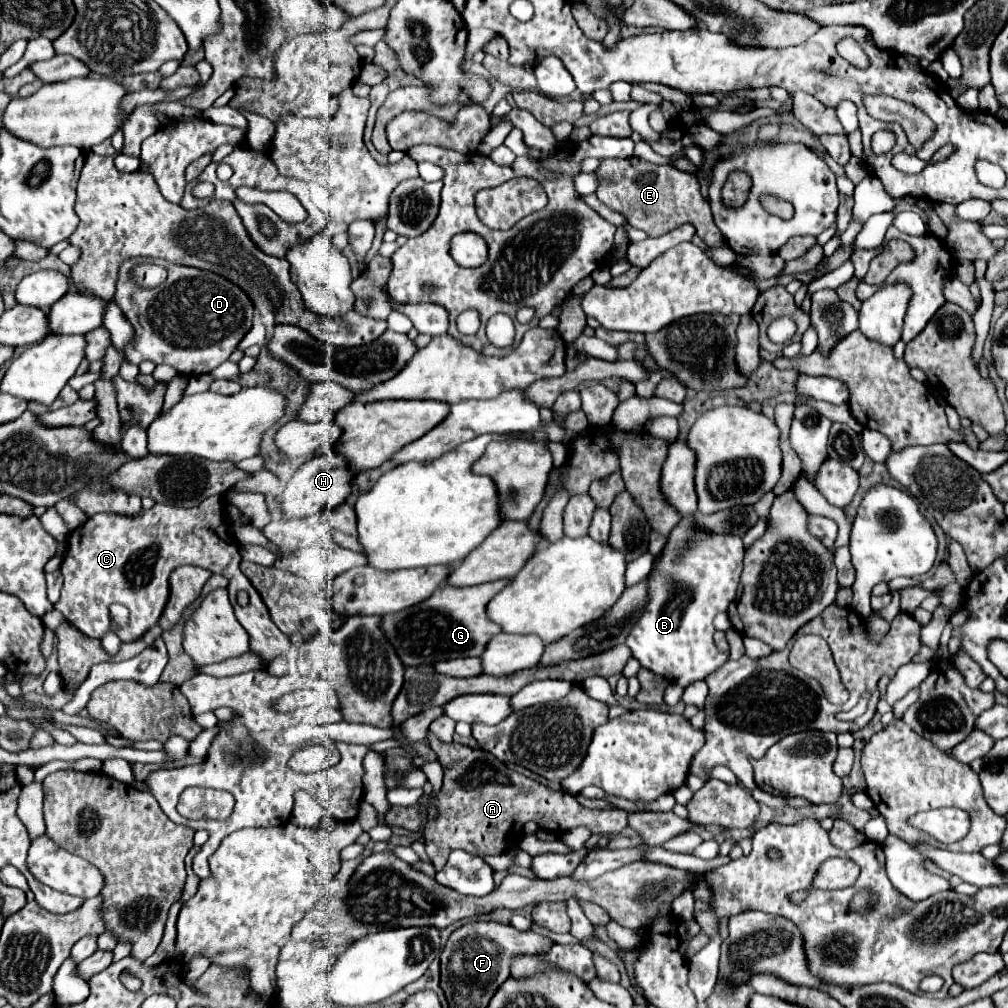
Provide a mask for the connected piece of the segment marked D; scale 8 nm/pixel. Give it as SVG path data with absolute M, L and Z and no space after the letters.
M127 259L119 267L117 291L113 295L113 301L123 309L123 315L127 317L127 321L133 325L133 331L135 331L133 341L125 345L125 359L133 365L139 365L143 361L153 361L155 365L167 363L167 365L175 367L177 373L187 375L187 377L213 371L223 361L227 361L227 357L235 351L237 343L249 331L251 319L253 319L251 301L239 287L235 287L231 281L223 279L221 275L207 273L207 271L201 271L195 267L175 265L175 263L163 261L163 259L155 259L155 261L157 261L157 265L163 265L169 271L167 281L155 289L139 289L129 281L129 267L133 267L137 263L145 263L145 261Z

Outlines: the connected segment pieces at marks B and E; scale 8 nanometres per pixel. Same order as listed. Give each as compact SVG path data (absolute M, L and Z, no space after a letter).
M683 517L679 521L679 525L671 531L661 555L653 563L653 569L647 577L647 601L643 605L643 613L627 637L633 657L639 659L645 669L665 677L671 683L687 687L689 683L707 677L729 659L727 653L717 651L713 645L713 617L721 611L727 611L729 603L737 595L737 585L743 571L743 549L745 547L739 535L705 531L697 525L695 517Z
M641 157L601 159L597 167L597 199L609 209L621 213L633 227L643 229L649 237L661 237L683 223L691 223L709 248L725 245L725 237L714 223L709 201L701 195L695 175L683 173L671 165L655 165Z

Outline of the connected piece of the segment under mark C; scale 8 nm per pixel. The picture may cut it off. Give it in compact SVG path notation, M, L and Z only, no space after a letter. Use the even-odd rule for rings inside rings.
M207 497L201 505L191 509L157 503L153 509L143 513L143 519L95 515L77 531L73 531L69 537L69 557L63 557L61 563L63 589L53 607L87 637L101 639L105 633L109 633L107 607L111 603L121 603L129 609L129 623L121 629L115 629L115 633L121 643L139 639L151 625L157 623L163 611L169 595L169 573L179 565L199 565L229 579L229 599L235 609L235 617L251 637L249 651L261 657L263 669L275 657L281 657L289 651L289 637L271 621L263 599L259 599L255 587L251 587L251 581L239 569L239 545L231 535L223 497ZM241 589L249 593L251 601L247 607L239 607L237 603L237 591Z

